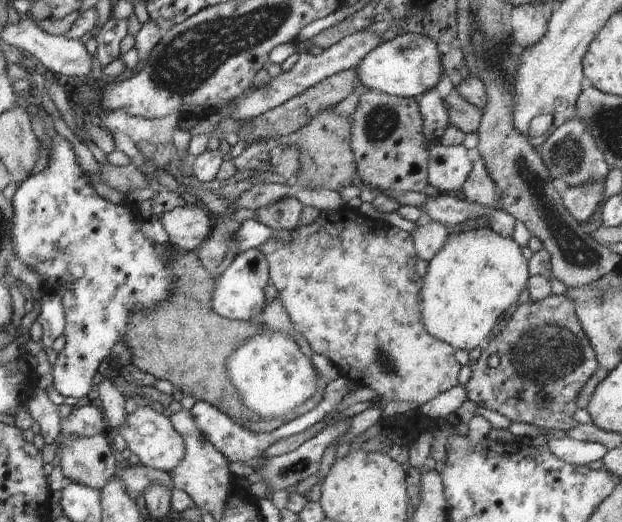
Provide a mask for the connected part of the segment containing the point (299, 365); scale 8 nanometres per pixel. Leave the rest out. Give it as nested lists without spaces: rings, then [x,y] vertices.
[[[264,328],[260,335],[250,337],[226,358],[228,375],[239,391],[242,403],[266,420],[281,418],[301,406],[307,398],[321,389],[315,379],[311,360],[303,354],[295,341],[285,333]]]

